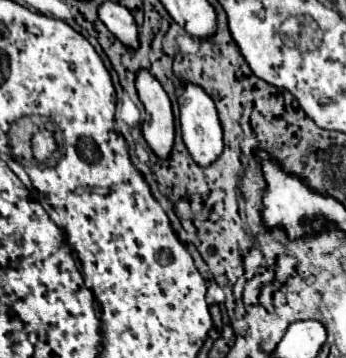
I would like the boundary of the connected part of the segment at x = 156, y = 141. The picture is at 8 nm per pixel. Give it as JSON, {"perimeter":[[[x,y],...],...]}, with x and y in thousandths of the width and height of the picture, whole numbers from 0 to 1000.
{"perimeter":[[[402,198],[390,221],[390,243],[402,260],[408,288],[419,293],[419,310],[431,316],[425,332],[413,338],[413,383],[425,405],[465,439],[488,439],[494,411],[500,411],[500,383],[506,383],[506,355],[500,355],[500,316],[494,316],[494,282],[465,243],[465,232],[425,198]]]}

